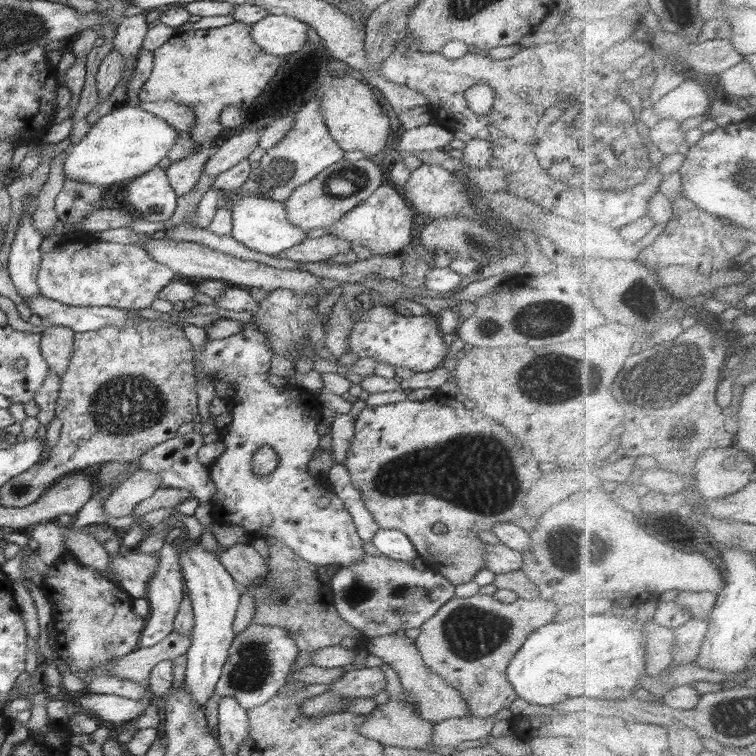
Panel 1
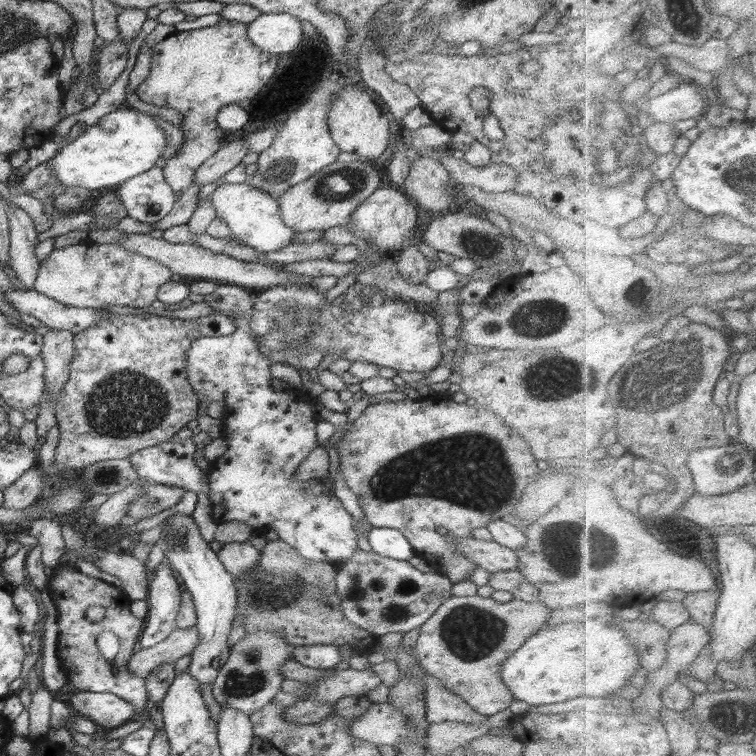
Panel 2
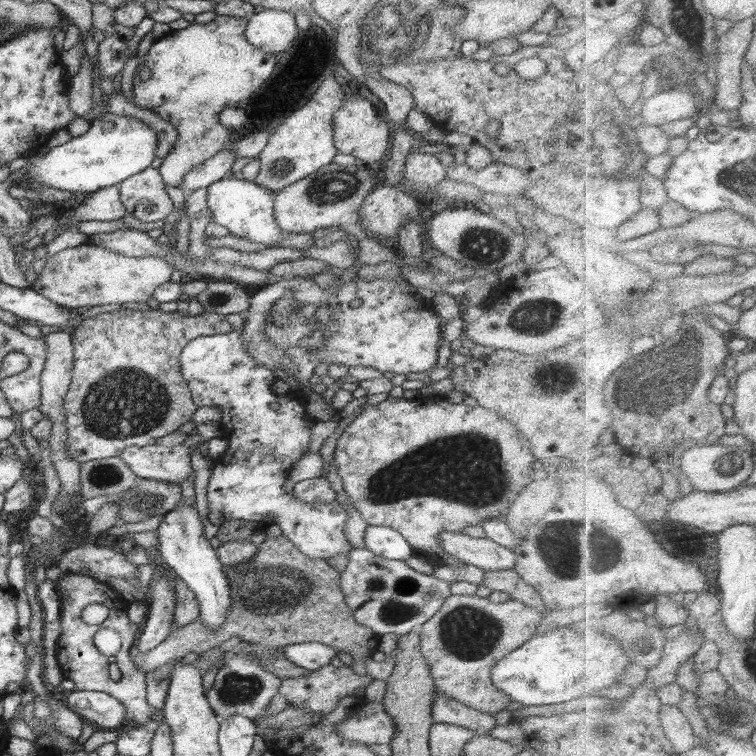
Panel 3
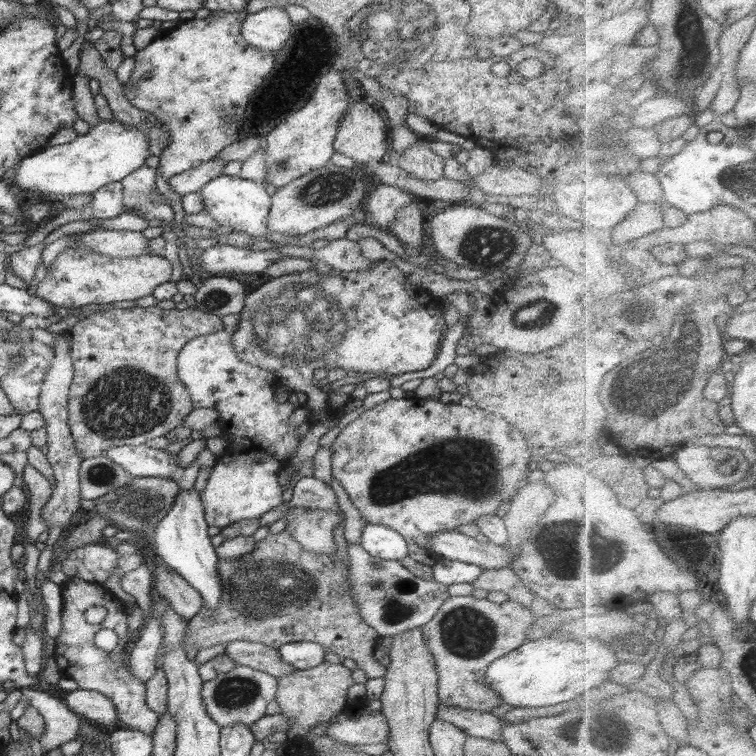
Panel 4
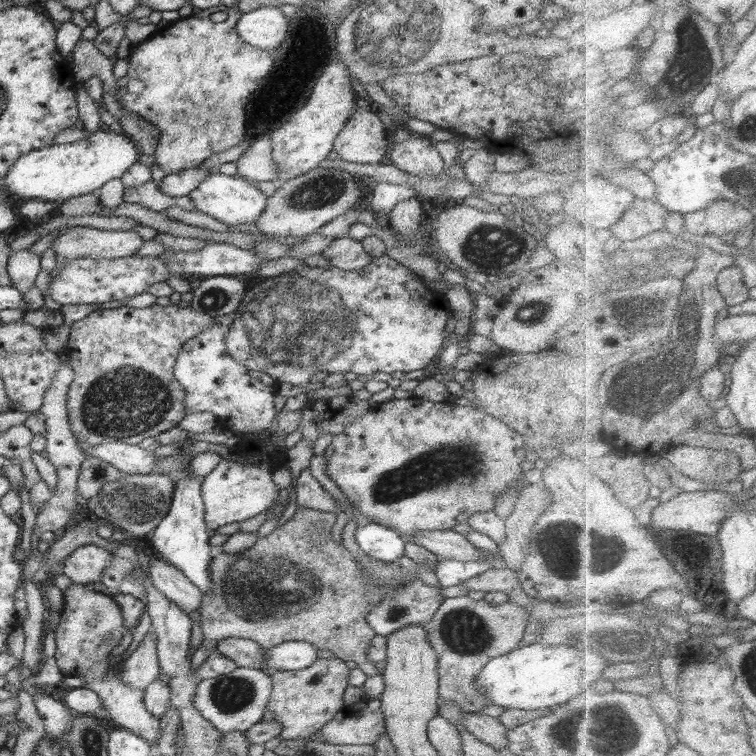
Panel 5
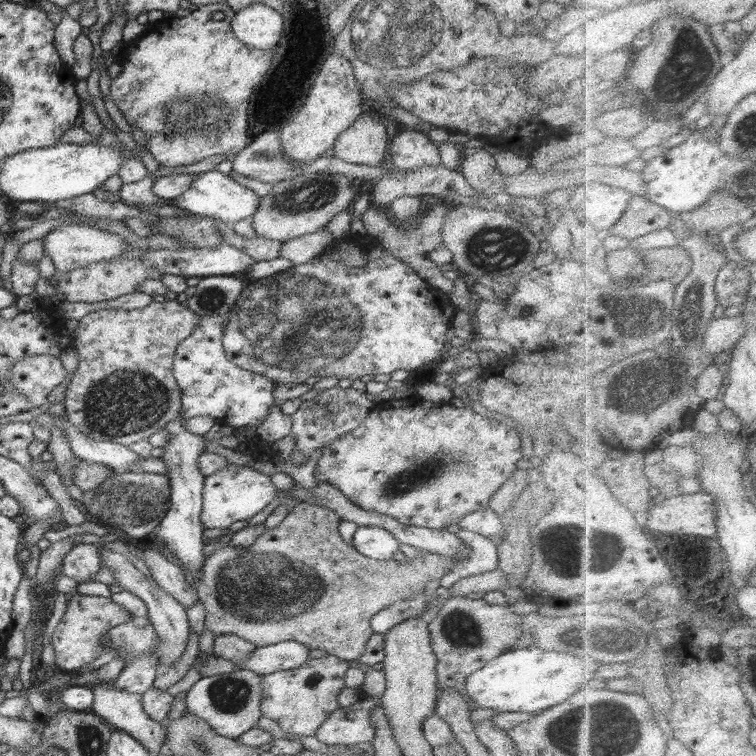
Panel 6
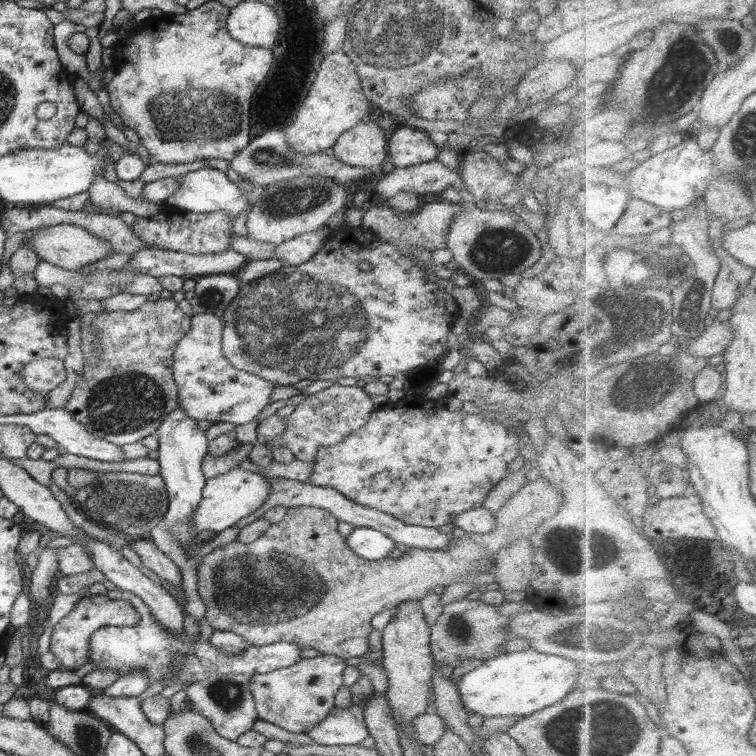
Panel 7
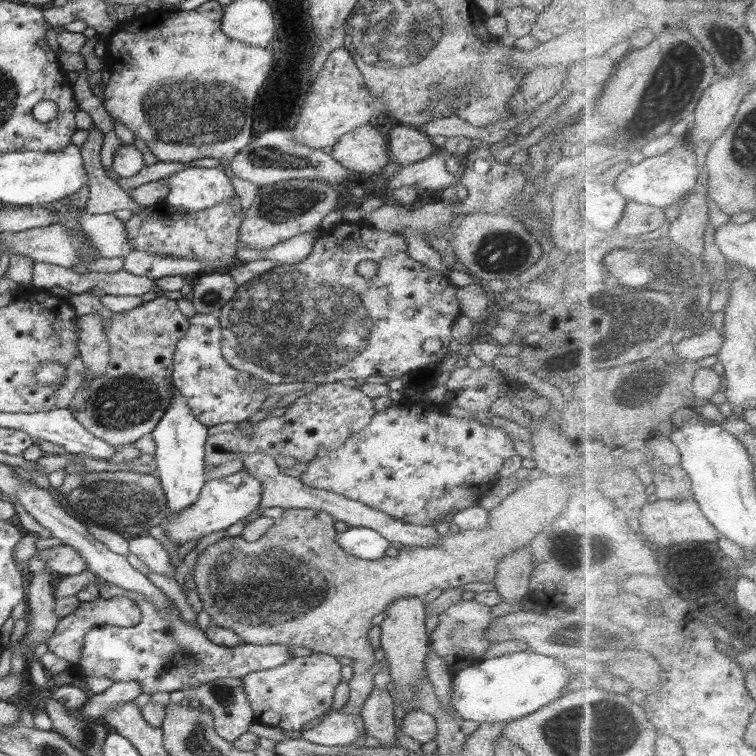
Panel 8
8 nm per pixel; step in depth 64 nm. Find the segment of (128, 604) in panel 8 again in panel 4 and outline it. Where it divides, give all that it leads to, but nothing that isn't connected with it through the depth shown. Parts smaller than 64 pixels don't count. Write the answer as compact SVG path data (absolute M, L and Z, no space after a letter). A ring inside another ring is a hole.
M70 578L61 586L63 609L61 630L55 638L55 651L52 655L60 668L60 674L74 679L82 690L94 690L107 696L116 707L117 720L126 724L126 728L153 734L159 723L159 714L148 708L145 703L145 684L132 675L129 661L124 655L128 640L128 622L124 600L112 594L109 586L100 583L86 582L83 578ZM92 606L103 606L108 610L106 618L100 624L86 622L84 613ZM103 628L112 629L118 634L118 644L114 650L106 652L94 644L94 637Z

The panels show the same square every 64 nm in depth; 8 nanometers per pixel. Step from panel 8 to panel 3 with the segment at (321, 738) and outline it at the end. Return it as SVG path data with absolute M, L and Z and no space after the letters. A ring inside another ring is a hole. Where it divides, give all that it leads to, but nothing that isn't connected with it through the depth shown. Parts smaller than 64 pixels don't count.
M369 702L356 708L352 716L335 726L335 731L346 740L362 744L390 744L395 724L381 702Z

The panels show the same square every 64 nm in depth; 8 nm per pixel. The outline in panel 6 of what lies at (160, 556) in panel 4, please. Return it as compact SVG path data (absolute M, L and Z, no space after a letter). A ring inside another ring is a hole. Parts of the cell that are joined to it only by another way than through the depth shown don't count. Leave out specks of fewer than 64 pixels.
M178 418L166 424L166 433L170 433L170 440L162 446L164 454L161 458L166 467L168 467L168 483L170 487L170 506L164 515L160 525L152 534L150 540L155 545L164 544L172 550L172 554L182 562L186 568L192 572L192 575L199 581L201 577L201 566L203 565L204 553L202 549L206 546L203 537L204 530L200 520L200 513L203 507L203 486L204 478L202 472L198 469L198 457L205 451L206 441L202 435L192 434L184 428L186 419Z

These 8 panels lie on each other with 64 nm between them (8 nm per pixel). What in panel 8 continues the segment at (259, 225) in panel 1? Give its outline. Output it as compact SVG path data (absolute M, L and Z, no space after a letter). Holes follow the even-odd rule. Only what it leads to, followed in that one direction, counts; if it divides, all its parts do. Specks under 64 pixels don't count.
M190 167L179 170L165 178L169 188L165 203L190 211L198 211L208 210L220 202L232 202L238 197L230 179L220 168Z

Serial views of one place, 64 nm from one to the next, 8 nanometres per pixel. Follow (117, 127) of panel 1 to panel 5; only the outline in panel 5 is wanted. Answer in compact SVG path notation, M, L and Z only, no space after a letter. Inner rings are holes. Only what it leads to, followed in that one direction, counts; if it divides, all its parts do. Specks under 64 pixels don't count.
M102 129L91 133L88 139L80 139L73 143L52 144L38 150L30 150L29 153L19 156L3 176L4 189L14 199L30 200L30 198L42 198L42 201L59 201L83 194L95 193L98 188L104 186L110 179L120 178L121 174L135 162L141 152L137 149L135 140L130 136L126 139L124 135L118 135L114 131L106 133Z

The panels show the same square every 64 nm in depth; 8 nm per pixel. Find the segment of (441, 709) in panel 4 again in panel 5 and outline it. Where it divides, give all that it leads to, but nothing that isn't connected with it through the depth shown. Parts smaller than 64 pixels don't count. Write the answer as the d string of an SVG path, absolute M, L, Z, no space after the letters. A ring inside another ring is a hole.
M465 712L465 718L461 720L461 723L478 740L492 745L492 748L496 750L508 753L507 728L496 717L478 715L476 712Z

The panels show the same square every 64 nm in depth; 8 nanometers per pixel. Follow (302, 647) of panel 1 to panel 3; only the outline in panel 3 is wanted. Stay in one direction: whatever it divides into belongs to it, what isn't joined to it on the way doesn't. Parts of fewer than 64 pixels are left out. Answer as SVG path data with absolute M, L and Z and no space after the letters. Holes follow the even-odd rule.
M286 536L266 537L265 540L248 562L223 568L230 582L231 601L221 627L211 631L200 618L178 627L156 648L144 654L136 653L133 660L138 670L146 674L190 652L201 654L237 636L244 642L258 642L267 648L316 641L330 646L336 654L350 654L354 661L364 664L367 675L373 680L387 681L395 660L392 656L381 662L372 659L380 636L354 618L341 590L341 572L330 566L328 560L306 556Z

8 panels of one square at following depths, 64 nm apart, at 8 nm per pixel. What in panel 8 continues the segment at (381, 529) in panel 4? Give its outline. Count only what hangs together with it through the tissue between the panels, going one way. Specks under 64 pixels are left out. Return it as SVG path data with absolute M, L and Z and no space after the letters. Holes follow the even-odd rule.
M350 527L346 532L338 532L338 545L352 556L376 560L385 556L390 542L375 530L366 527Z

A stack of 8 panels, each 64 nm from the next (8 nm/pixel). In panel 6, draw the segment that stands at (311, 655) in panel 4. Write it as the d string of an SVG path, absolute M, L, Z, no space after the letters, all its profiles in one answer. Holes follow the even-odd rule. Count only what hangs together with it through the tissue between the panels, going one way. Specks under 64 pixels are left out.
M282 641L270 646L256 647L250 656L243 662L238 663L237 669L250 670L258 675L268 675L274 672L280 672L282 670L294 670L294 667L300 666L305 663L308 659L308 653L310 648L304 644L294 641Z

